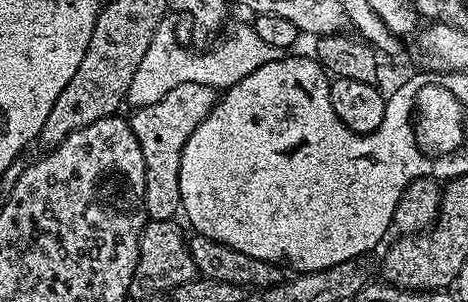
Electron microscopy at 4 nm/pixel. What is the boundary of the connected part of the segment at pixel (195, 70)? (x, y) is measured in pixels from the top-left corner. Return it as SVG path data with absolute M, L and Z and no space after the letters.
M164 22L156 30L156 34L152 34L152 46L148 46L140 66L136 66L136 74L132 74L132 86L128 86L125 103L130 104L131 109L152 106L152 102L160 102L160 98L164 98L168 90L173 90L175 86L180 86L184 82L222 84L223 89L228 89L236 82L240 82L240 78L248 78L252 70L260 70L260 66L279 60L284 55L283 49L268 46L268 42L262 41L260 34L256 34L250 26L236 28L228 33L222 44L215 46L214 52L218 55L215 60L206 52L193 52L192 49L185 48L178 41L177 30L170 22Z

